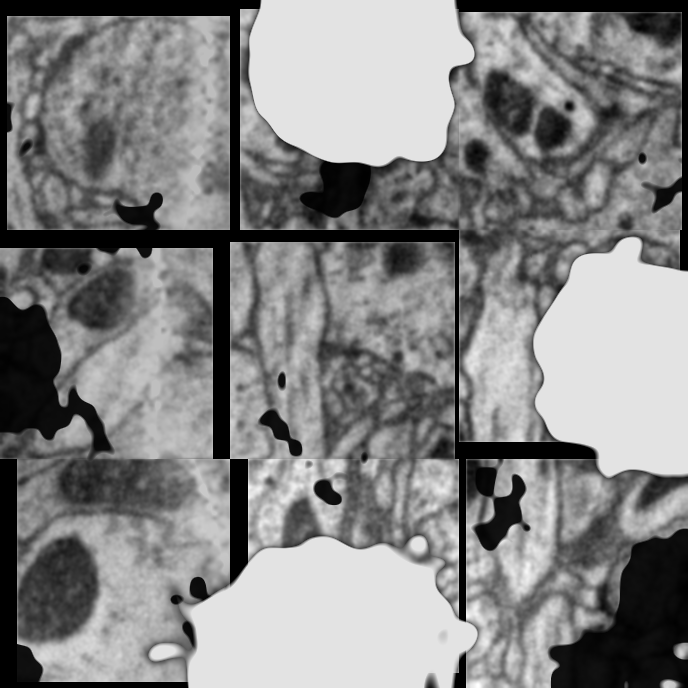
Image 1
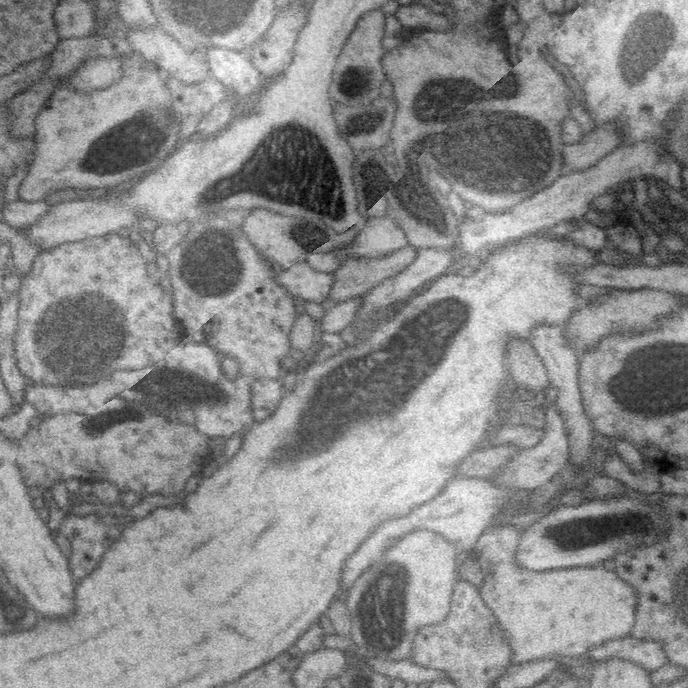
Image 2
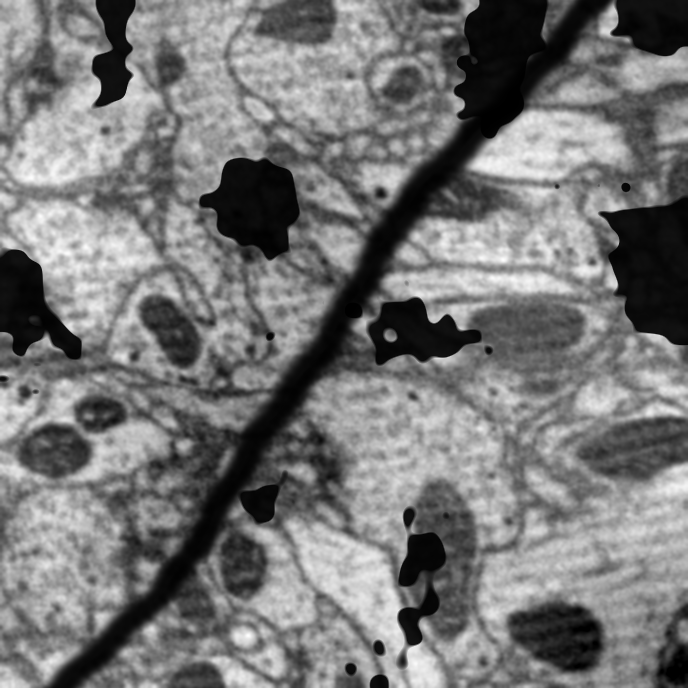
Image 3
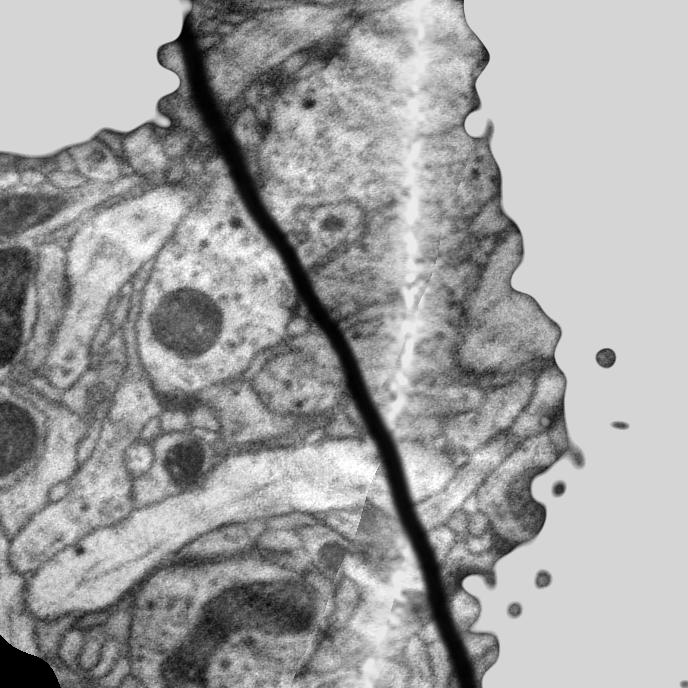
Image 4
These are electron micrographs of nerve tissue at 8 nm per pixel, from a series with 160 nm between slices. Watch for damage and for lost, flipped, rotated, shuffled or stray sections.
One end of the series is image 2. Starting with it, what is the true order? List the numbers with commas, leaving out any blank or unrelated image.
2, 3, 1, 4

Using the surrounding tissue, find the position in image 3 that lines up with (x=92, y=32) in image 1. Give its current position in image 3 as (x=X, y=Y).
(x=8, y=615)

